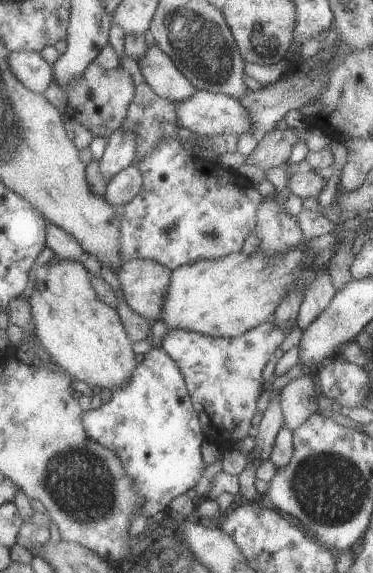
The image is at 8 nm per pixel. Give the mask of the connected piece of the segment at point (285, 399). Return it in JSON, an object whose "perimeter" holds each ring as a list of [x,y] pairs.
{"perimeter":[[[308,374],[302,378],[292,379],[284,386],[280,394],[280,406],[284,415],[283,426],[296,430],[312,414],[318,412],[319,393],[316,380],[310,378]]]}

